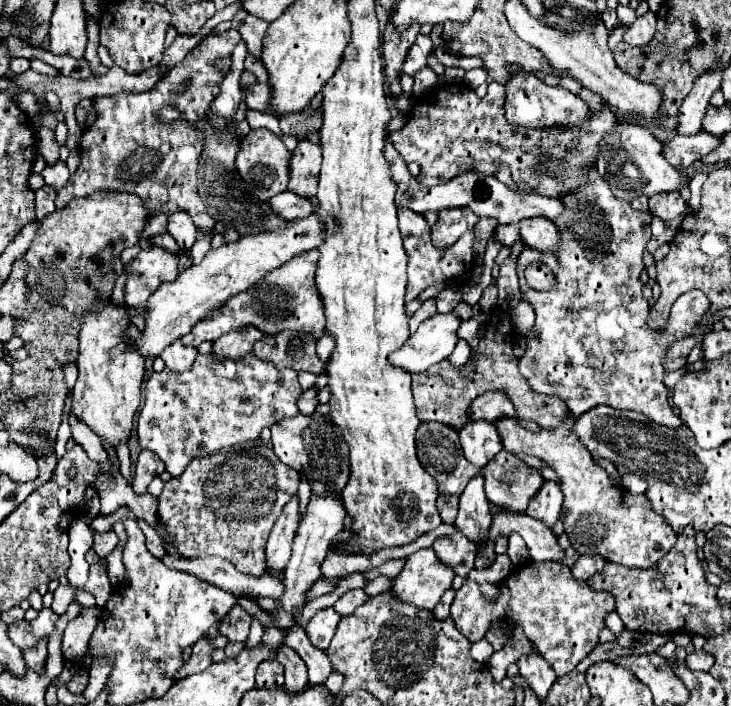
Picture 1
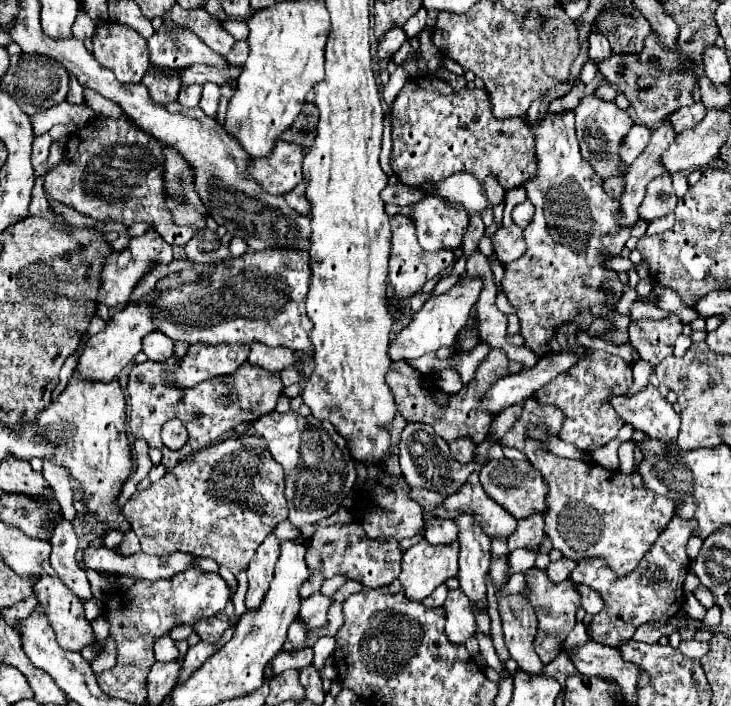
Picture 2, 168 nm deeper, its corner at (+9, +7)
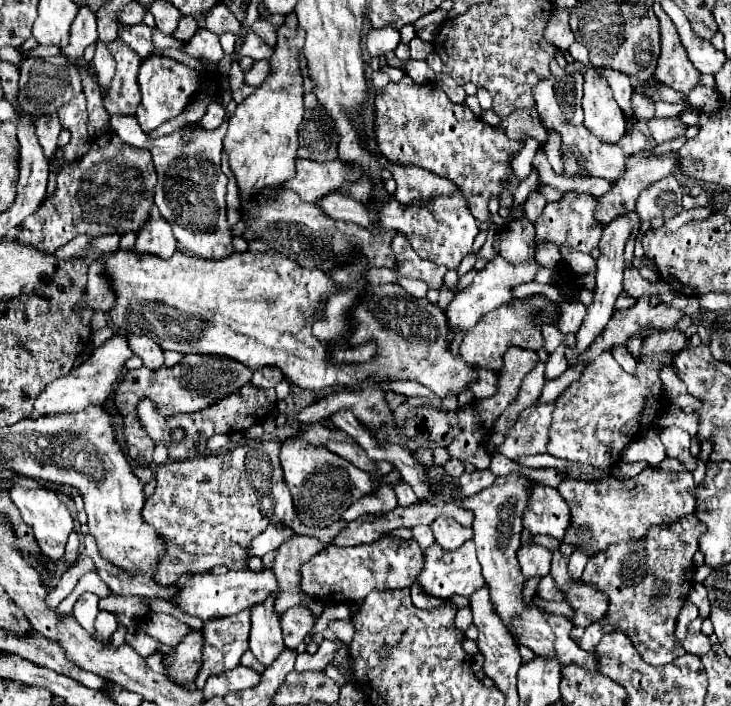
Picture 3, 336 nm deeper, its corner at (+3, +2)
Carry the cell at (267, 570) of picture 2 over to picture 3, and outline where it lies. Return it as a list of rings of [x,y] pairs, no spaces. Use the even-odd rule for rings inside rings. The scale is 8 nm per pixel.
[[[270,597],[262,605],[254,605],[250,611],[252,611],[250,651],[264,667],[270,667],[284,647],[280,621],[278,615],[274,613],[274,599]]]

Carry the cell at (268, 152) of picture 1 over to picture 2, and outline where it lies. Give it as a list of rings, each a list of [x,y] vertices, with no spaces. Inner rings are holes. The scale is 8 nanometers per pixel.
[[[276,140],[272,156],[248,160],[248,176],[268,194],[284,194],[302,182],[302,146]]]

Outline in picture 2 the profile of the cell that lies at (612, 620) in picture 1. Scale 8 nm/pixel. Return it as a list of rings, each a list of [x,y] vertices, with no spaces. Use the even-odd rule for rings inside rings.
[[[578,586],[580,588],[580,594],[582,594],[582,608],[590,614],[590,616],[596,616],[600,614],[600,610],[604,610],[604,600],[598,592],[590,590],[588,586]]]

